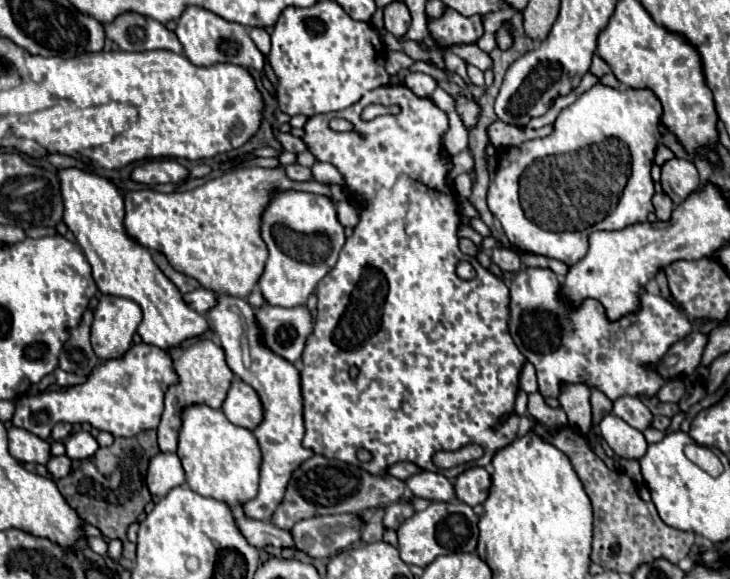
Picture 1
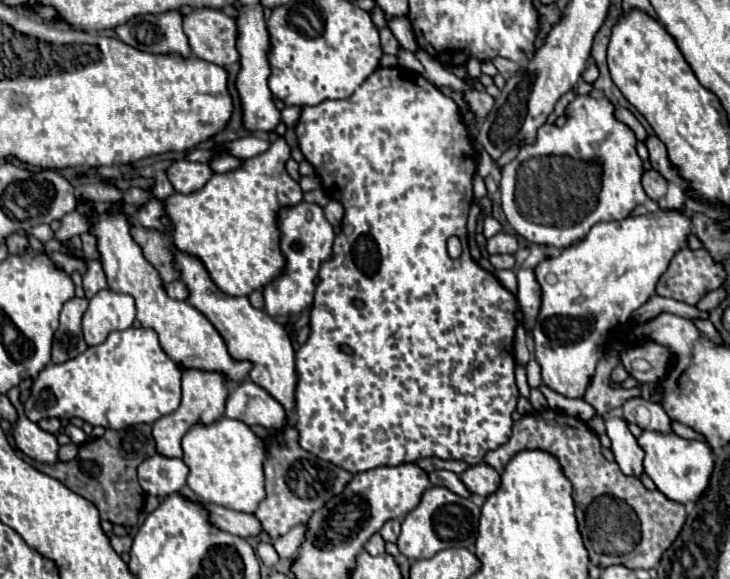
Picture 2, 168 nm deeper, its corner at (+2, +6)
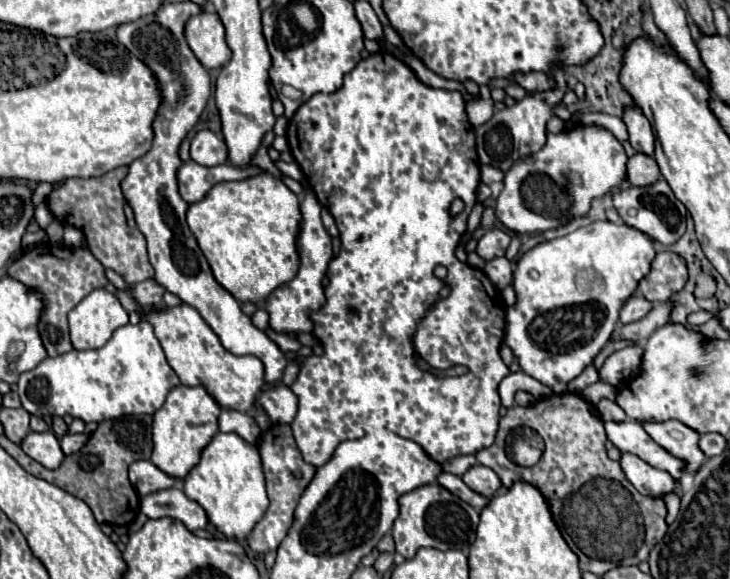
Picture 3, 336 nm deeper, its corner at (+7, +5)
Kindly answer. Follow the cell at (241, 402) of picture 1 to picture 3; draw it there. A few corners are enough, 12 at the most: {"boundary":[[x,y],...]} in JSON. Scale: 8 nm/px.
{"boundary":[[287,385],[263,391],[257,403],[273,423],[291,423],[297,395]]}

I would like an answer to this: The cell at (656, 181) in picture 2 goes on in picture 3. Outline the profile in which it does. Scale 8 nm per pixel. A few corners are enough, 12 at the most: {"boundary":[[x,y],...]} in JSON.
{"boundary":[[635,153],[627,161],[629,185],[659,179],[655,157]]}

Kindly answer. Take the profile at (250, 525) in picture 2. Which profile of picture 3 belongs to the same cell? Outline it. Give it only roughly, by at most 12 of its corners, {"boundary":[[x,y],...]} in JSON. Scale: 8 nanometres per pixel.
{"boundary":[[179,487],[141,497],[149,519],[179,519],[189,531],[209,525],[207,513]]}

